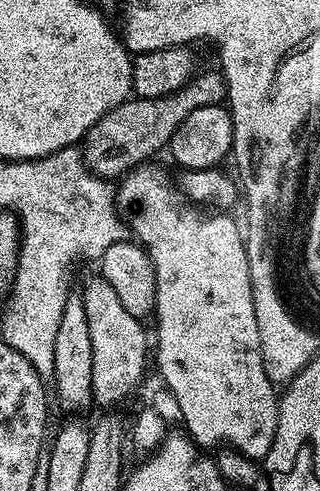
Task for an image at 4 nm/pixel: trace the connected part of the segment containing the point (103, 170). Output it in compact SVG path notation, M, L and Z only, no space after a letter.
M220 70L198 74L196 79L166 98L140 98L125 100L123 104L104 115L83 137L82 152L86 167L93 174L106 181L113 181L132 172L148 162L155 153L163 151L174 135L175 129L184 121L188 113L196 107L221 105L226 102L229 87Z

